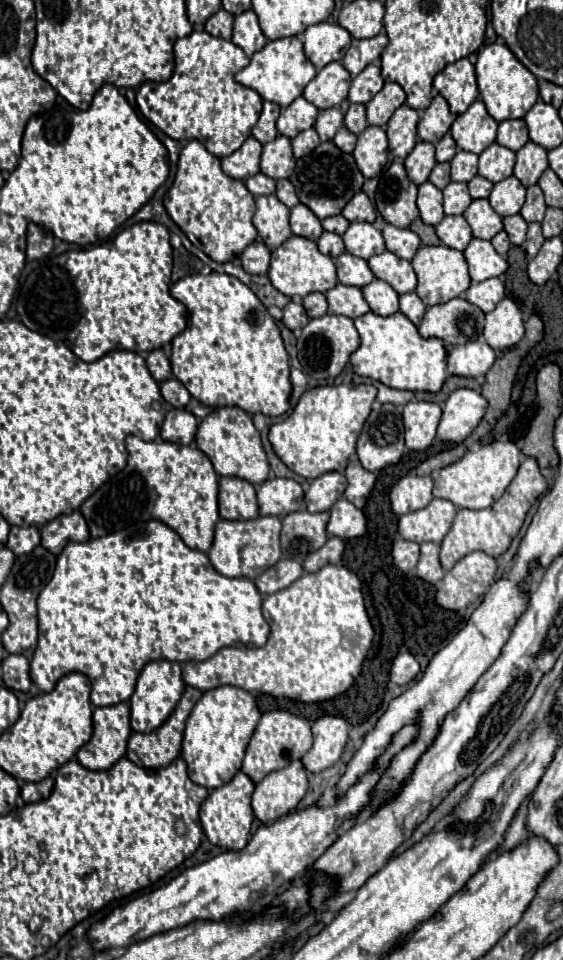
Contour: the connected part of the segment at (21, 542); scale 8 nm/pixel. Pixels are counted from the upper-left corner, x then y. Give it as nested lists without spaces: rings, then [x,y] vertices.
[[[11,526],[9,532],[9,540],[7,540],[7,548],[11,548],[11,552],[15,552],[17,556],[31,552],[35,546],[39,544],[39,530],[37,526]]]

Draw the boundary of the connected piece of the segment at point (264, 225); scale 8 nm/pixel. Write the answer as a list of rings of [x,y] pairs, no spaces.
[[[275,194],[259,196],[255,204],[257,210],[253,214],[253,224],[269,248],[277,248],[293,236],[289,228],[289,208],[279,202]]]

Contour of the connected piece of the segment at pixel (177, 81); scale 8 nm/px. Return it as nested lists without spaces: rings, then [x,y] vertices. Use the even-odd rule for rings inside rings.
[[[191,32],[187,38],[175,42],[175,72],[167,82],[145,82],[137,90],[137,108],[139,112],[153,122],[161,132],[173,140],[199,140],[213,156],[225,158],[249,138],[251,128],[259,120],[263,100],[261,96],[235,82],[235,74],[249,64],[247,54],[229,40],[215,38],[207,32]]]

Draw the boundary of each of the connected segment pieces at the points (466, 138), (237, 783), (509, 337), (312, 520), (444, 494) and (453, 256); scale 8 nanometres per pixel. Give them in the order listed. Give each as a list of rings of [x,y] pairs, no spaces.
[[[475,100],[467,112],[455,118],[451,134],[461,150],[481,154],[489,144],[495,142],[497,122],[487,114],[485,104],[481,100]]]
[[[237,772],[231,782],[215,788],[205,798],[205,802],[201,804],[201,810],[199,810],[199,818],[201,818],[201,826],[211,844],[221,846],[225,850],[243,850],[245,848],[245,844],[249,840],[249,832],[251,832],[251,822],[253,822],[253,810],[251,810],[253,788],[255,788],[255,784],[251,782],[251,778],[245,776],[243,772]]]
[[[503,298],[497,308],[485,316],[483,336],[497,354],[515,346],[523,338],[523,332],[521,310],[511,298]]]
[[[297,510],[287,514],[283,518],[281,530],[283,556],[289,560],[297,560],[301,564],[307,558],[307,554],[319,550],[327,542],[327,520],[327,512],[311,514],[307,510]]]
[[[500,439],[477,450],[469,450],[461,460],[453,462],[451,466],[443,468],[439,476],[435,478],[433,496],[453,502],[457,508],[489,508],[495,500],[499,500],[509,486],[509,482],[515,478],[517,468],[521,462],[521,452],[510,439]]]
[[[443,244],[439,246],[421,246],[417,254],[411,260],[413,270],[417,274],[417,294],[423,300],[423,304],[435,306],[435,304],[445,304],[457,296],[461,296],[469,288],[469,272],[467,272],[467,262],[463,252],[447,248]]]

